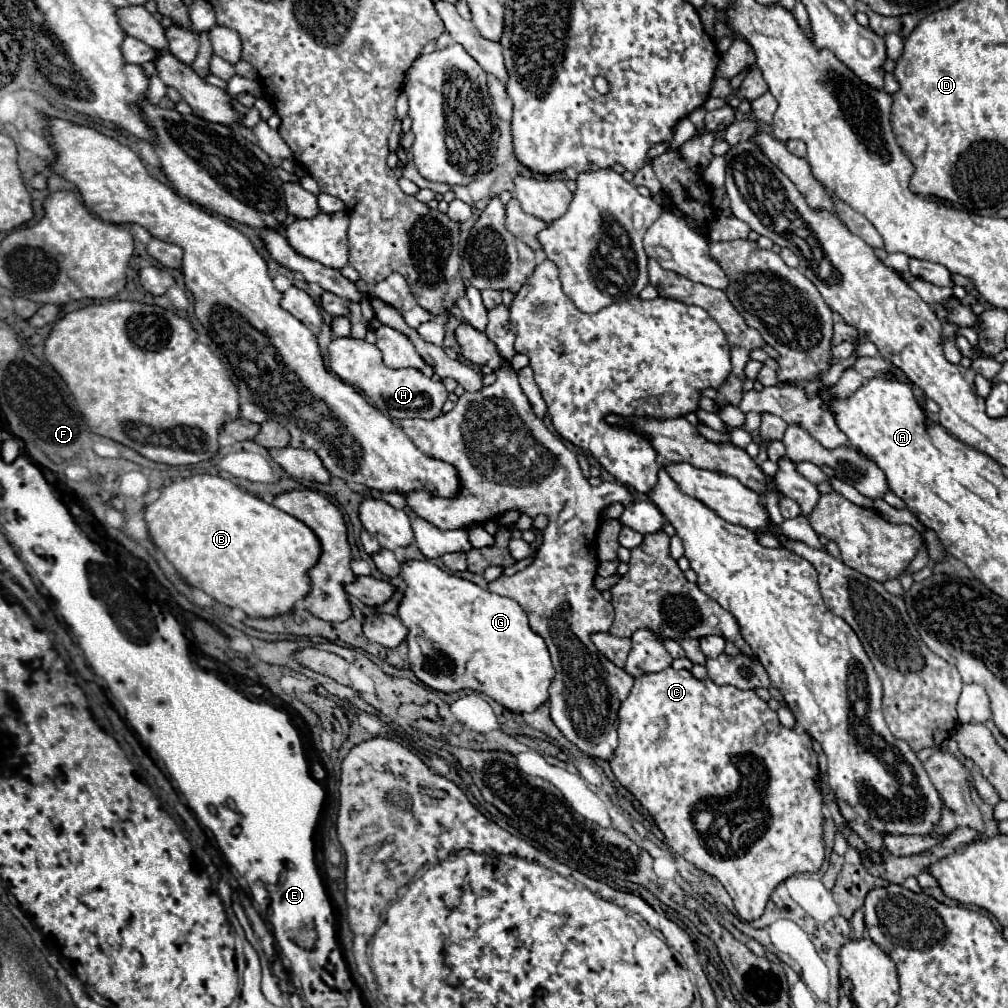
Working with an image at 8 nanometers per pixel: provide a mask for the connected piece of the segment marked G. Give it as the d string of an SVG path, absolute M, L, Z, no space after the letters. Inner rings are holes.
M405 560L401 562L401 576L405 580L403 600L399 602L399 620L407 626L409 662L415 676L429 688L441 692L459 692L465 688L483 692L511 712L533 712L549 700L549 680L553 680L553 664L549 650L541 636L537 636L529 624L523 608L511 600L441 570L429 560Z

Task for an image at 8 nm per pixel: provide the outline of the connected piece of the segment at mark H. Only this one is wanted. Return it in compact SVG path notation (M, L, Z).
M353 336L333 338L329 344L329 366L343 382L361 390L367 400L381 410L385 416L403 420L403 418L423 418L431 420L441 414L441 406L447 400L447 390L441 380L431 380L415 368L387 368L381 360L381 352L375 344L359 340Z

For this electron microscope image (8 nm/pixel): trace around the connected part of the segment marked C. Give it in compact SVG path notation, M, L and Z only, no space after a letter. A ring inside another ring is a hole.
M665 668L661 672L635 678L635 684L633 684L627 700L623 700L621 708L619 708L619 746L615 750L615 758L611 760L611 770L613 770L615 778L621 782L621 786L627 788L637 798L639 806L649 812L649 816L653 818L657 828L663 832L669 848L673 848L677 854L681 854L687 862L693 862L697 868L715 876L727 888L729 896L733 898L737 914L747 922L757 920L763 914L769 896L785 878L789 878L797 872L817 872L823 864L823 814L821 814L823 800L821 800L819 788L815 788L815 782L813 782L813 778L819 772L819 764L817 764L817 754L811 748L811 738L805 732L787 730L785 726L781 726L777 712L773 712L767 706L767 702L763 702L755 694L755 690L739 690L735 686L717 686L709 678L697 680L689 670L673 670L673 668ZM709 798L715 800L717 804L721 804L721 812L729 818L731 836L727 842L721 840L721 836L717 832L715 834L713 832L705 832L705 834L697 832L697 826L695 826L697 806L703 802L709 802Z

